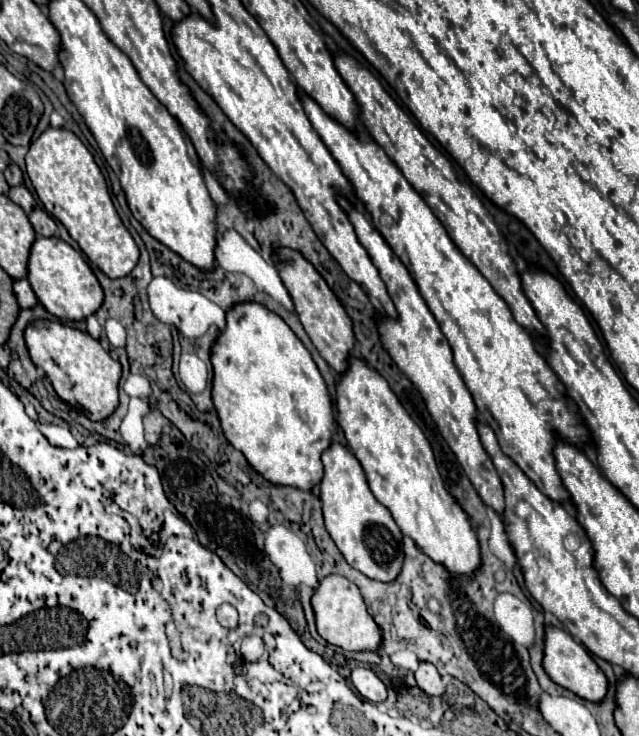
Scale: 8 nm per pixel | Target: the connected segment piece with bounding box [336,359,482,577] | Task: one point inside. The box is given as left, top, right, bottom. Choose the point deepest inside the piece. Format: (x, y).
(397, 459)

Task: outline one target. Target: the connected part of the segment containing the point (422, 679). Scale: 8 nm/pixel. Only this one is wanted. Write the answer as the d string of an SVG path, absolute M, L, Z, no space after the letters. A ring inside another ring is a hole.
M426 661L420 662L414 676L418 687L420 687L424 693L428 693L428 695L432 695L432 697L444 695L446 687L444 687L444 683L442 683L440 673L436 671L436 667L434 667L432 663L426 663Z

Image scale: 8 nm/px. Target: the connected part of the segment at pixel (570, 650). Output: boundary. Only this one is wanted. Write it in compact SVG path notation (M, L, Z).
M546 627L546 649L544 649L544 669L548 677L562 685L564 689L572 691L574 695L592 701L592 703L602 703L606 693L608 693L608 679L600 671L600 667L594 663L590 653L582 643L576 643L564 629L560 627Z

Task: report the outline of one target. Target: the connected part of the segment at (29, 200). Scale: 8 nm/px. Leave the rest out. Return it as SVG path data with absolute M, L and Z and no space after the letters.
M16 185L16 187L10 187L10 191L8 191L8 197L16 203L16 205L20 205L26 213L30 213L32 209L34 209L34 197L32 197L32 193L24 187L24 185Z

